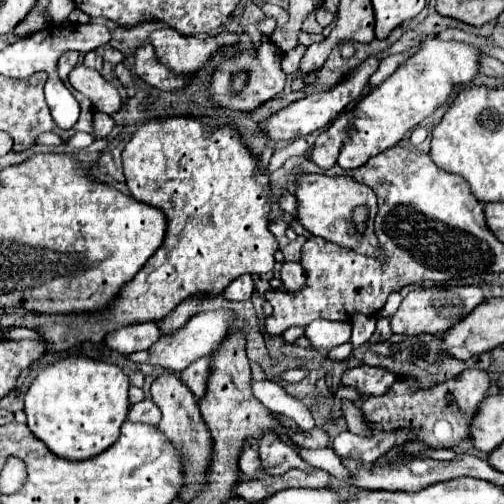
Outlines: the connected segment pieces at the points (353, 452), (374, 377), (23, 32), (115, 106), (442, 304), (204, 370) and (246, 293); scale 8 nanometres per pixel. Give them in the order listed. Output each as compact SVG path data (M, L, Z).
M344 431L332 441L332 449L340 459L378 461L384 453L388 453L398 443L404 443L406 439L408 439L408 435L404 435L404 431L398 431L398 433L384 433L382 431L374 437L360 437L350 431Z
M368 365L354 367L342 375L342 383L352 387L356 385L364 397L386 393L394 381L396 381L396 375L392 375L390 371L384 371L380 367L368 367Z
M34 7L34 11L20 23L20 27L16 27L16 33L20 37L27 37L32 35L32 33L36 33L38 29L44 29L46 25L48 25L46 15L42 13L42 9Z
M84 65L74 67L74 71L70 73L70 85L82 95L86 95L96 111L111 116L122 107L122 99L116 87L108 83L98 71L92 71Z
M416 287L402 299L398 311L390 319L390 327L394 333L404 333L404 335L418 335L418 333L442 335L450 327L454 327L460 319L470 315L482 301L484 293L480 287L452 287L452 293L448 289L448 293L444 293L442 299L436 299L434 295L430 295L430 291Z
M204 357L194 361L190 367L186 367L180 373L180 379L188 385L188 389L202 399L206 395L206 387L208 387L208 377L210 377L210 369L212 369L212 357Z
M240 275L236 277L226 289L224 289L224 297L230 301L244 301L250 299L254 293L254 279L252 275Z

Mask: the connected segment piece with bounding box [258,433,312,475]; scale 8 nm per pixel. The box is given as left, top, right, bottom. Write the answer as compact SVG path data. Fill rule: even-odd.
M270 433L262 435L258 451L260 451L260 459L264 463L264 471L268 475L282 475L288 469L312 471L312 467L298 455L296 447L286 445L278 437L270 437Z

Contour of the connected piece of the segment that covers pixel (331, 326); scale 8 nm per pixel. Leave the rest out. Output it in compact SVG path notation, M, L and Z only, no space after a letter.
M316 319L304 327L304 337L312 343L316 351L330 351L336 345L342 345L350 339L352 323L350 321L326 321L326 319Z

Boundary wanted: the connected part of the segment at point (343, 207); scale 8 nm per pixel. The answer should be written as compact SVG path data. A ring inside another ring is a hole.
M302 175L296 181L296 199L298 199L298 221L318 237L324 237L336 245L348 247L364 255L378 255L378 239L374 232L374 219L378 212L377 198L364 183L356 183L350 175L328 177L328 175ZM356 207L368 209L368 221L364 233L358 231L352 215Z

